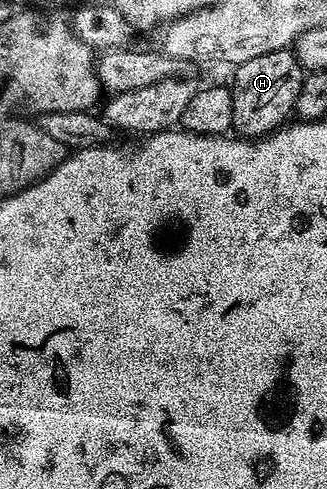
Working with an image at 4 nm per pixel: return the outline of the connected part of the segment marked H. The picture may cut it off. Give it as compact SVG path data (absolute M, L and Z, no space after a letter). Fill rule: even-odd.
M289 49L271 51L267 55L259 55L255 59L247 59L247 63L236 66L232 70L233 82L233 127L232 132L245 139L265 139L269 134L282 128L294 116L293 108L295 99L299 99L301 84L307 76L306 70L302 69L297 62L296 52Z

